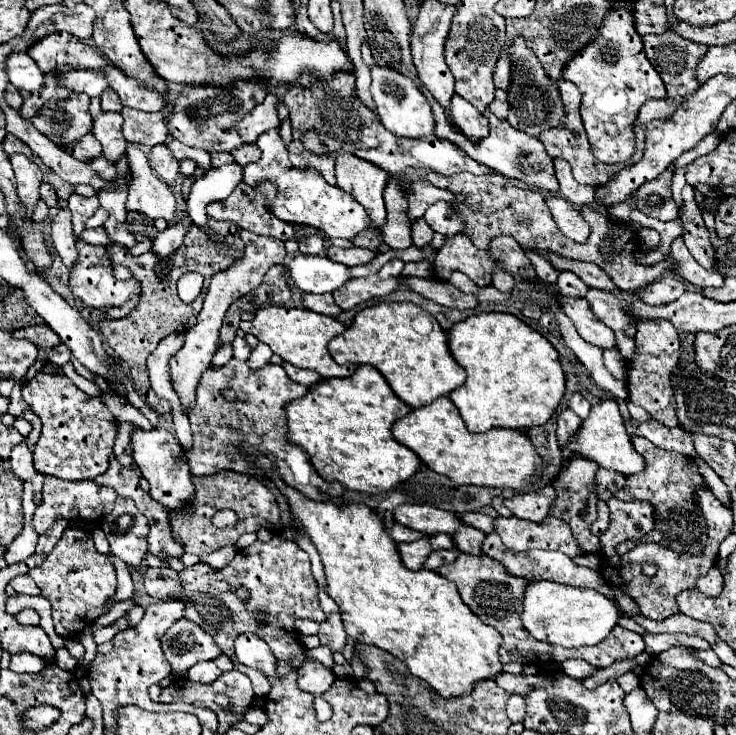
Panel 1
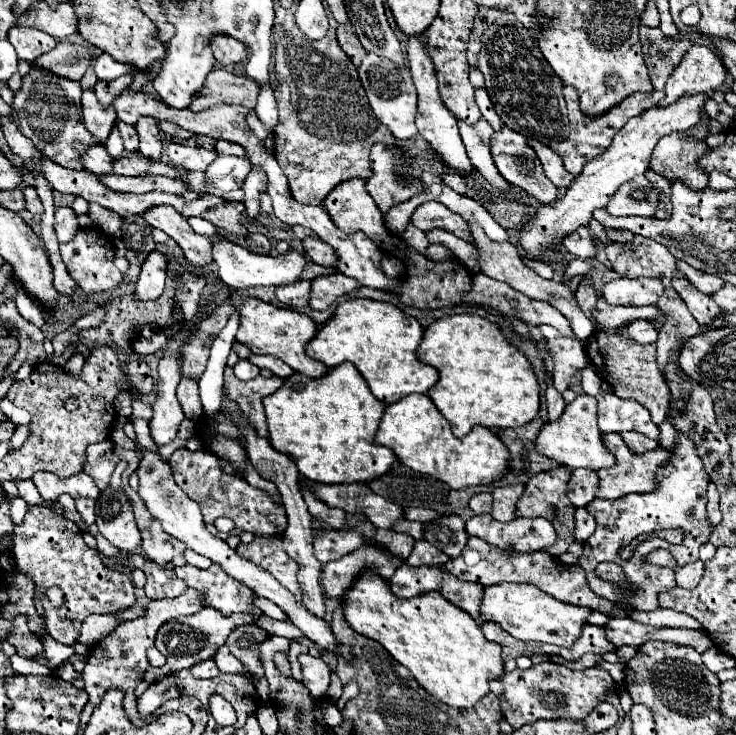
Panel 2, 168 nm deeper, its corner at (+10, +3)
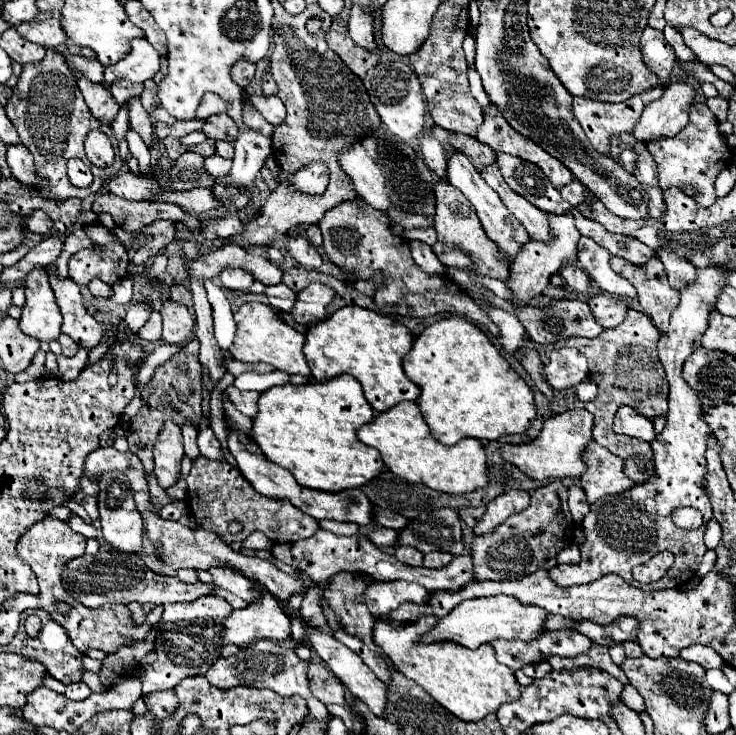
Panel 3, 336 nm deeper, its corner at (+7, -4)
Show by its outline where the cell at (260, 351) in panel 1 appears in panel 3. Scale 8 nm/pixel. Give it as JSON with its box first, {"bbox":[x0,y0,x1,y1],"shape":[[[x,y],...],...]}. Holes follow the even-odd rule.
{"bbox":[234,371,288,391],"shape":[[[282,371],[282,381],[278,381],[278,373],[244,373],[244,375],[238,375],[236,381],[234,381],[234,387],[238,387],[240,391],[266,391],[274,385],[286,385],[288,383],[288,373]]]}

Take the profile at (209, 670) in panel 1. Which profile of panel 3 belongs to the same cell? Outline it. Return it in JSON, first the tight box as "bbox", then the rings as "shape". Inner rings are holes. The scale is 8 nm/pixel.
{"bbox":[206,641,314,699],"shape":[[[258,641],[258,643],[248,645],[248,659],[244,653],[238,653],[230,659],[220,657],[206,671],[206,679],[218,689],[230,689],[232,685],[252,685],[256,689],[268,687],[276,691],[280,697],[300,695],[304,699],[310,699],[314,695],[310,693],[306,671],[308,671],[308,661],[302,661],[288,645],[282,645],[276,641]]]}

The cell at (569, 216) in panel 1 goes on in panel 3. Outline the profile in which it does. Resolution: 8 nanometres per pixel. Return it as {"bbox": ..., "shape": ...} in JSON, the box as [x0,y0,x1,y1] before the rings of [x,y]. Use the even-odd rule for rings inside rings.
{"bbox":[578,237,636,301],"shape":[[[580,237],[578,241],[578,265],[592,277],[592,281],[608,291],[614,297],[624,297],[634,301],[636,299],[636,289],[620,275],[616,275],[610,269],[610,253],[606,249],[602,249],[596,241],[592,241],[590,237]]]}

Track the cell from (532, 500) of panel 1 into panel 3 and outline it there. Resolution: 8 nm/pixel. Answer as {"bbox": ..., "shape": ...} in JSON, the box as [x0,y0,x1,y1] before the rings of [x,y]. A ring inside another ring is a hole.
{"bbox":[474,491,530,535],"shape":[[[508,491],[508,493],[502,493],[498,495],[496,499],[492,499],[486,507],[486,513],[484,517],[480,519],[480,523],[474,527],[474,533],[476,535],[486,535],[490,531],[494,531],[502,521],[506,521],[512,513],[518,513],[522,509],[528,507],[528,501],[530,501],[530,495],[528,491]]]}

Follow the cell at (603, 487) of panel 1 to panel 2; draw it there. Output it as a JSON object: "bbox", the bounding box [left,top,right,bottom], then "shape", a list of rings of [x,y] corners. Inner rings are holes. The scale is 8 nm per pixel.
{"bbox":[567,468,597,508],"shape":[[[577,468],[571,470],[571,480],[567,486],[567,496],[571,500],[571,504],[575,508],[585,508],[597,492],[597,474],[595,470],[587,470],[587,468]]]}

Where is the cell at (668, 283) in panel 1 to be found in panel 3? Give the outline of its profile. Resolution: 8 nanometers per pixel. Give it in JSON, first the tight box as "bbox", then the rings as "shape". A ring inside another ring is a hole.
{"bbox":[588,293,630,329],"shape":[[[604,293],[590,297],[588,305],[590,305],[596,321],[600,321],[600,325],[604,325],[604,329],[620,325],[626,319],[626,313],[630,309],[630,303],[626,299],[604,295]]]}

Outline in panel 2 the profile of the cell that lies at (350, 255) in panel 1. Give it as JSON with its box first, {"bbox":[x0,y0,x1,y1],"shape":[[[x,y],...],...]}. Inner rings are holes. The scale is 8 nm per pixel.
{"bbox":[303,238,337,266],"shape":[[[303,238],[303,250],[319,266],[335,266],[337,264],[337,256],[331,250],[331,246],[321,242],[319,238]]]}

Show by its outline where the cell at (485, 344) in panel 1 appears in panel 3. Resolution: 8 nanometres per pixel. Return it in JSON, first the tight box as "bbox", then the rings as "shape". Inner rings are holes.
{"bbox":[404,317,536,445],"shape":[[[448,317],[426,327],[414,341],[412,351],[404,357],[406,375],[420,385],[422,397],[418,405],[424,413],[432,435],[444,445],[456,445],[464,437],[474,439],[498,439],[502,435],[518,435],[532,427],[536,419],[534,393],[526,385],[526,381],[508,365],[508,361],[500,355],[500,351],[490,343],[486,333],[482,333],[476,325],[460,317]]]}

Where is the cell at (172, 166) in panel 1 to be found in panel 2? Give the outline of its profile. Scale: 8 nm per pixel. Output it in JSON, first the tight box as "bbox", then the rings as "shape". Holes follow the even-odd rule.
{"bbox":[135,116,163,160],"shape":[[[141,116],[135,124],[135,130],[139,136],[139,152],[147,158],[153,158],[153,160],[161,158],[163,138],[161,138],[161,132],[157,128],[157,120]]]}

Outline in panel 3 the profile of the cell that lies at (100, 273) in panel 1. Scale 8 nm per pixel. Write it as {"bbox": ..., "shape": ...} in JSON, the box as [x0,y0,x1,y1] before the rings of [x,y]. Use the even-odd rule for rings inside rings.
{"bbox":[68,225,130,287],"shape":[[[94,225],[90,227],[90,239],[94,241],[94,247],[74,253],[68,261],[68,275],[72,281],[80,287],[86,287],[92,279],[112,285],[118,281],[118,277],[126,277],[130,259],[118,237],[106,227]]]}

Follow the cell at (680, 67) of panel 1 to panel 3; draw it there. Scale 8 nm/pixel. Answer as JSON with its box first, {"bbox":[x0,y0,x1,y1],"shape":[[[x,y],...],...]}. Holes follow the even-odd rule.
{"bbox":[640,27,676,87],"shape":[[[646,27],[640,37],[640,51],[646,67],[656,73],[660,87],[666,87],[672,77],[672,69],[676,65],[676,53],[664,39],[662,31]]]}

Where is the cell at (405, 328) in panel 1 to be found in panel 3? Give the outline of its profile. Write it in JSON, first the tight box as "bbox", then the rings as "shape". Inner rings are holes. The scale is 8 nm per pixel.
{"bbox":[304,305,420,413],"shape":[[[354,305],[342,307],[328,319],[312,325],[306,333],[304,355],[316,381],[334,379],[342,373],[354,375],[372,409],[382,413],[400,401],[418,401],[420,397],[420,387],[414,385],[402,369],[402,359],[410,353],[412,343],[414,335],[406,325],[384,313]]]}

